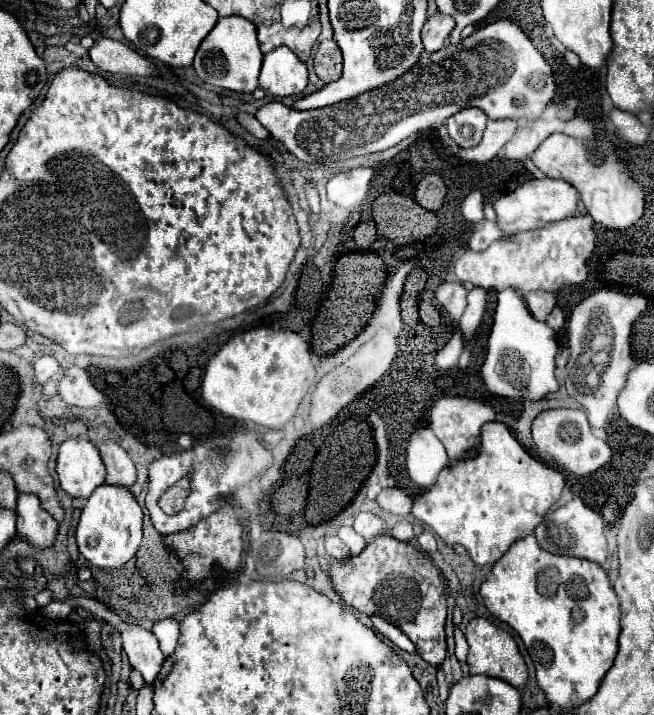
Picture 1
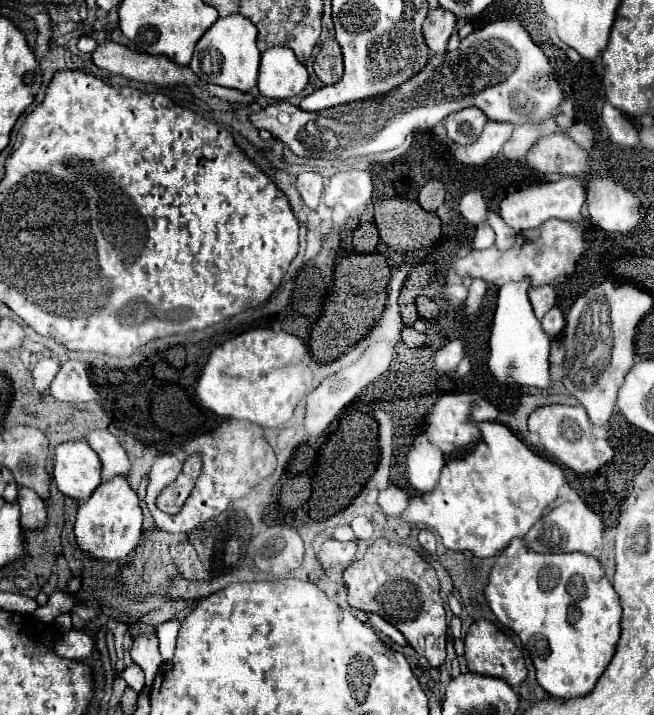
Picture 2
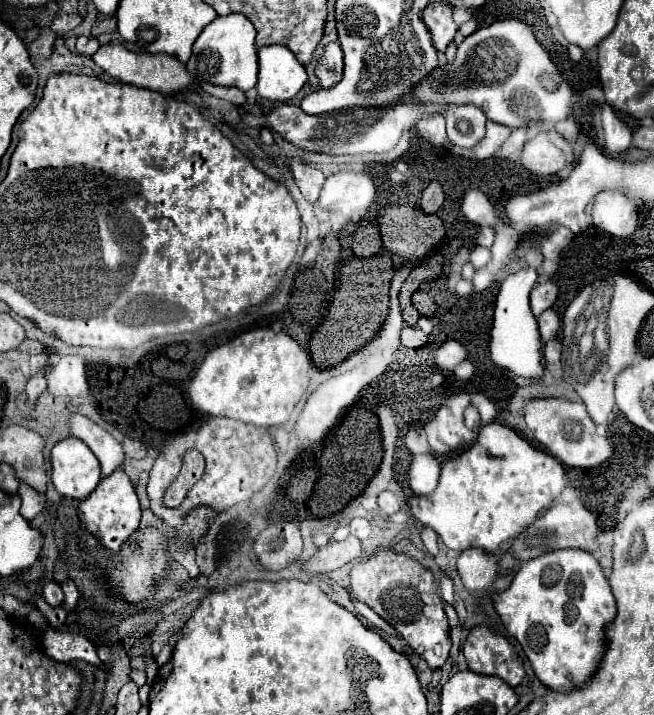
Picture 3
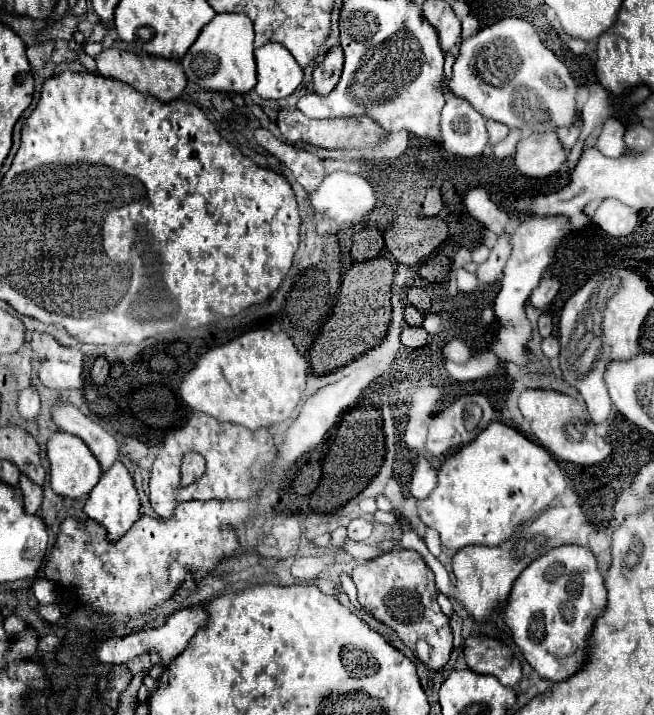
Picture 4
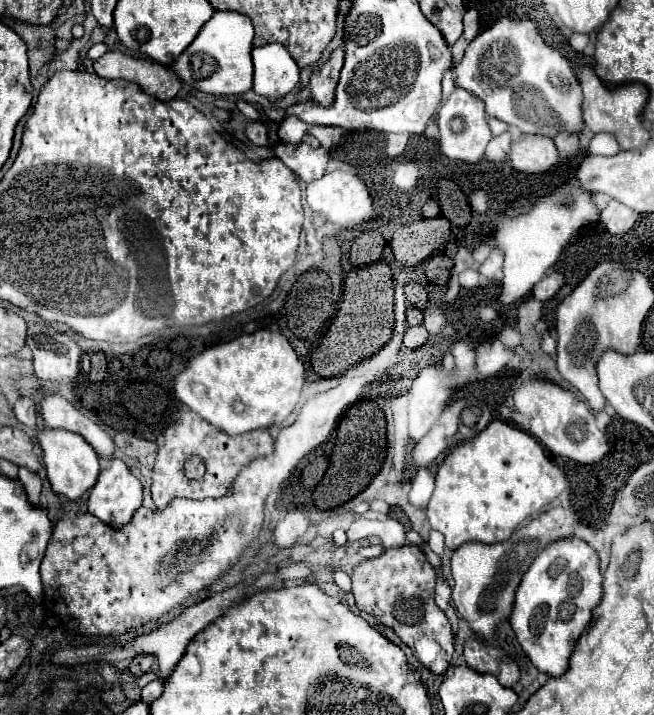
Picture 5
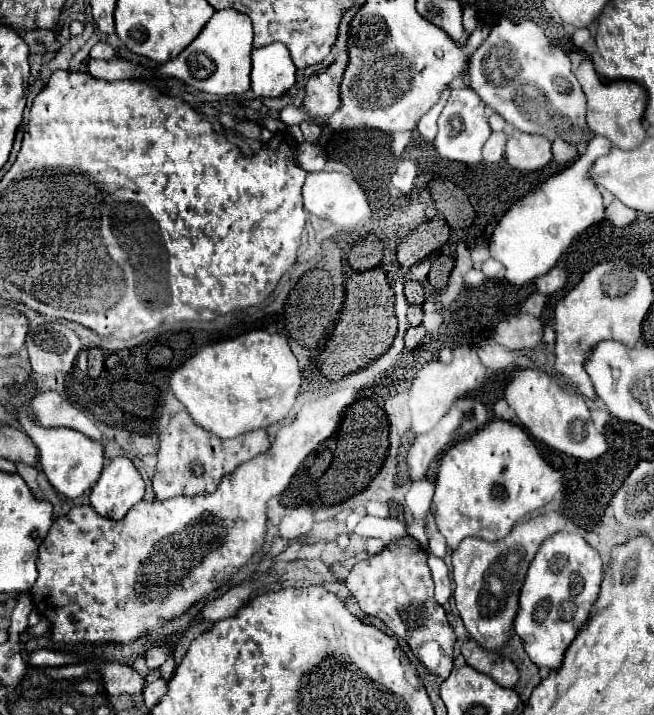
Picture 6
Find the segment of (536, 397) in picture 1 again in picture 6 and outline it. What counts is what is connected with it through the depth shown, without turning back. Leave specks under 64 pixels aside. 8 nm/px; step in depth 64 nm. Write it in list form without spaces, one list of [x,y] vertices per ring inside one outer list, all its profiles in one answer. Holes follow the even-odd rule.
[[[594,136],[588,142],[586,154],[580,156],[570,168],[562,174],[552,176],[540,188],[518,200],[498,222],[492,234],[490,254],[500,260],[506,268],[506,280],[512,286],[524,286],[538,276],[546,274],[550,268],[556,266],[558,258],[566,252],[572,240],[582,234],[588,226],[596,224],[604,216],[602,196],[594,182],[588,180],[588,170],[592,162],[608,154],[612,150],[612,142],[604,136]]]

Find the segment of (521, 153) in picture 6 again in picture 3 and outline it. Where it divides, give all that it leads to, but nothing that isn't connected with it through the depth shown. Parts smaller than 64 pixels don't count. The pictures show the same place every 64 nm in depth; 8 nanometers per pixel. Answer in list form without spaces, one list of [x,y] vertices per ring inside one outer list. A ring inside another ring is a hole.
[[[558,132],[536,134],[522,150],[522,166],[538,176],[550,176],[574,160],[574,146]]]

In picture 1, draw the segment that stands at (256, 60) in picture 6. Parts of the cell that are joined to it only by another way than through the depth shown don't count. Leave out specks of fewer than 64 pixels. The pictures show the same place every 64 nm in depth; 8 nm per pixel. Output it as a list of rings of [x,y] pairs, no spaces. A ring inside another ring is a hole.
[[[284,46],[272,50],[264,56],[262,72],[260,72],[260,86],[272,96],[292,96],[300,94],[308,84],[308,70],[306,64],[294,58],[290,50]]]

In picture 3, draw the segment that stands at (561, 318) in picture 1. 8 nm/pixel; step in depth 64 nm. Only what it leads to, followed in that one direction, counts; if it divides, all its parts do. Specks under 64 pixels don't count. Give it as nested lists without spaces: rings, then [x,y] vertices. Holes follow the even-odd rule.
[[[549,308],[538,317],[538,325],[541,337],[544,340],[551,340],[558,336],[562,320],[555,310]]]

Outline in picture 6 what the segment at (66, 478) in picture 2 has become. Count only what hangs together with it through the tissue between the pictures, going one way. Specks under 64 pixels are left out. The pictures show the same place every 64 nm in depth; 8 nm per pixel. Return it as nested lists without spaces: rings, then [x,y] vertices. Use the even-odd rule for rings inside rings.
[[[38,424],[24,428],[24,432],[32,438],[32,442],[40,450],[40,466],[44,474],[48,476],[48,482],[54,486],[54,490],[66,498],[78,498],[88,488],[92,488],[102,472],[104,464],[104,448],[86,438],[82,432],[70,430],[70,428],[42,428]]]

